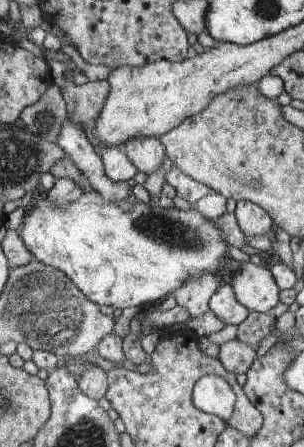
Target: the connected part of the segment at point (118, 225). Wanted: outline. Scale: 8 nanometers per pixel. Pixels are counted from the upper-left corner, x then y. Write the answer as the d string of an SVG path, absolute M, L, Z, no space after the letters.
M36 196L31 206L23 216L20 230L28 250L40 263L65 272L90 300L100 306L104 304L120 310L143 306L147 310L173 294L190 278L200 278L206 272L219 274L220 270L228 268L229 242L216 223L206 220L206 216L196 212L193 206L186 211L128 201L105 202L101 206L77 201L54 204L48 198L41 200Z

